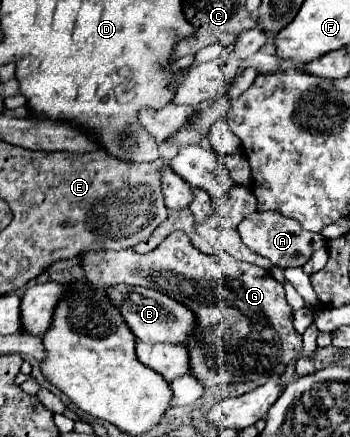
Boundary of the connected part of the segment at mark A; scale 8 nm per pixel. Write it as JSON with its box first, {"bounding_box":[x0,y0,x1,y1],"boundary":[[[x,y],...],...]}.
{"bounding_box":[236,211,326,269],"boundary":[[[272,211],[250,213],[248,217],[244,217],[244,221],[240,221],[240,225],[236,229],[238,229],[238,235],[248,249],[252,249],[254,253],[270,259],[280,269],[302,267],[312,257],[314,251],[318,251],[326,245],[322,235],[310,233],[310,231],[302,229],[298,221],[292,221],[292,219],[282,217],[280,213],[272,213]]]}

